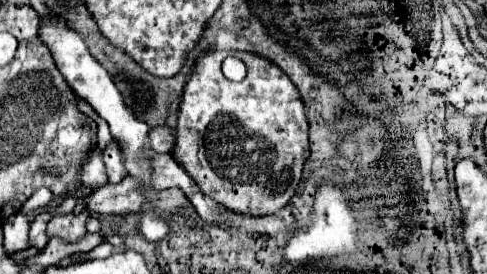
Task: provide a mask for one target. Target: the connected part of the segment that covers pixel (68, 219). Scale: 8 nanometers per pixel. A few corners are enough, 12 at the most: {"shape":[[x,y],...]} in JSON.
{"shape":[[86,211],[54,217],[48,237],[78,241],[86,235]]}

